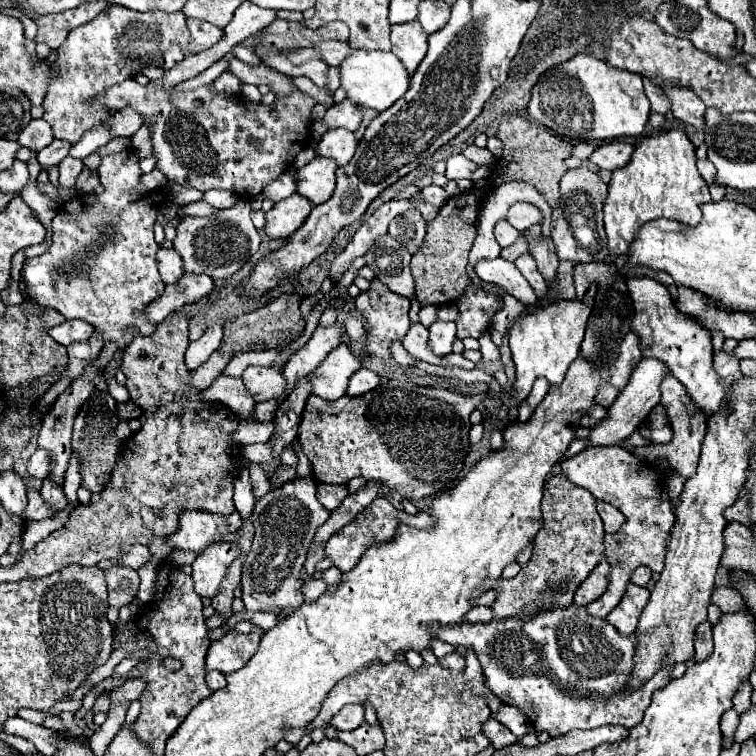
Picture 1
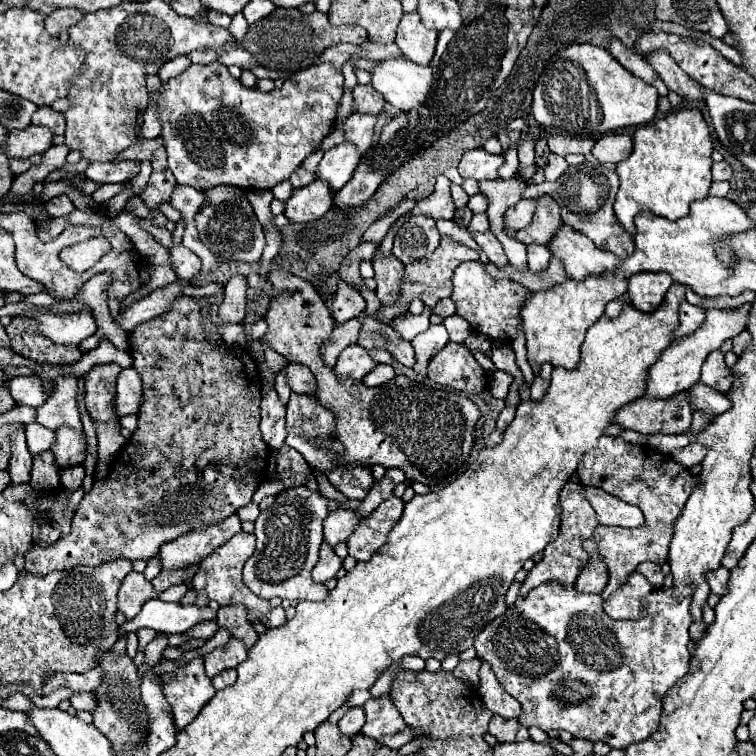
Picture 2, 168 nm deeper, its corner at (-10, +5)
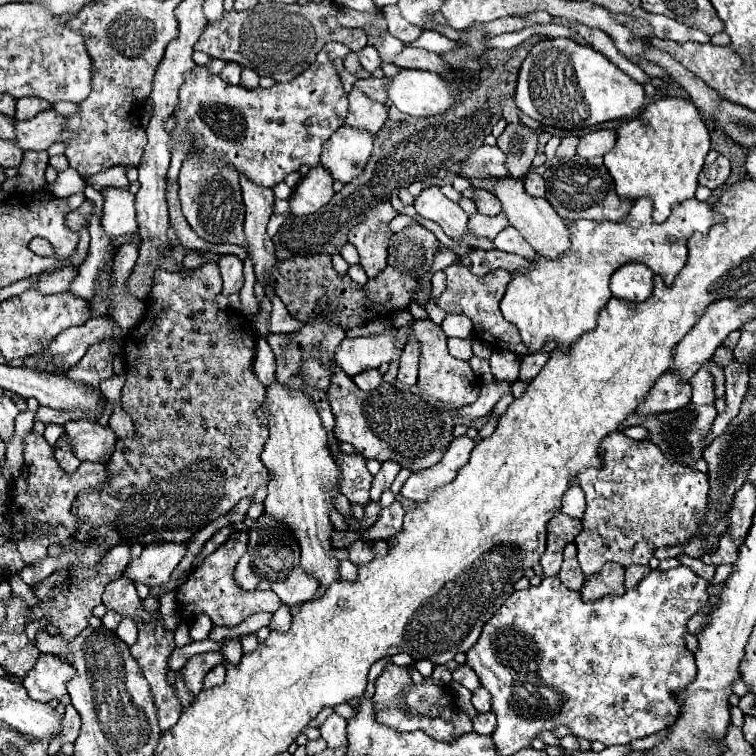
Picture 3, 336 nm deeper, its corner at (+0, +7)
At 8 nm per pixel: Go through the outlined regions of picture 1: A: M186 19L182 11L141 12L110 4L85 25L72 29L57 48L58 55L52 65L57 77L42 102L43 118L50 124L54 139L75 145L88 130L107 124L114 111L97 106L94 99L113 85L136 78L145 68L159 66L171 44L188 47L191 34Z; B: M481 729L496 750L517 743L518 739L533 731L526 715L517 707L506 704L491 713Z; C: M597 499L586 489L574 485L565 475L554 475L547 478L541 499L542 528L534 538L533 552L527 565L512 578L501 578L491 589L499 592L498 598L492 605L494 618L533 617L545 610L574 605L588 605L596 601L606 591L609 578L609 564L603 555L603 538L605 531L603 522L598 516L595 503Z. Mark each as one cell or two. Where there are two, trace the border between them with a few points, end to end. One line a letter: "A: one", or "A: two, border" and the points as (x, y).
A: one
B: two, border (491, 717), (501, 722), (518, 738)
C: two, border (604, 558), (574, 590), (573, 601)

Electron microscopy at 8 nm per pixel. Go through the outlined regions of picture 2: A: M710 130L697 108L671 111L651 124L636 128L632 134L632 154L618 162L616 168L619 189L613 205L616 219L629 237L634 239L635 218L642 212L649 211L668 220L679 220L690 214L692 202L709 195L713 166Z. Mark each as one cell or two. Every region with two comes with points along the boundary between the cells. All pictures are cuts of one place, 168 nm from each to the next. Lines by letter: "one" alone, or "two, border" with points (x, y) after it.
A: one

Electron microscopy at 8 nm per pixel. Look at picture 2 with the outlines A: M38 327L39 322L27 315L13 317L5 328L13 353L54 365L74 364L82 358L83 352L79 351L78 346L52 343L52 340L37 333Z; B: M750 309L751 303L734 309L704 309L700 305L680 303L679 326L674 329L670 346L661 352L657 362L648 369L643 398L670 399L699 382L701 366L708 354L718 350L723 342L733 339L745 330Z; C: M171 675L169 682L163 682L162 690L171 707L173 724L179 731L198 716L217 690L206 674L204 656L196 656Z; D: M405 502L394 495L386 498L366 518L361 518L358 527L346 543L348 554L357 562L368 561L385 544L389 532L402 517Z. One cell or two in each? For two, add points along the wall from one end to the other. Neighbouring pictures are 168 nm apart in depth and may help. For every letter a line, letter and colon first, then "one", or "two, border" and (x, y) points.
A: one
B: two, border (706, 309), (705, 319), (700, 327), (689, 335), (673, 340)
C: one
D: one

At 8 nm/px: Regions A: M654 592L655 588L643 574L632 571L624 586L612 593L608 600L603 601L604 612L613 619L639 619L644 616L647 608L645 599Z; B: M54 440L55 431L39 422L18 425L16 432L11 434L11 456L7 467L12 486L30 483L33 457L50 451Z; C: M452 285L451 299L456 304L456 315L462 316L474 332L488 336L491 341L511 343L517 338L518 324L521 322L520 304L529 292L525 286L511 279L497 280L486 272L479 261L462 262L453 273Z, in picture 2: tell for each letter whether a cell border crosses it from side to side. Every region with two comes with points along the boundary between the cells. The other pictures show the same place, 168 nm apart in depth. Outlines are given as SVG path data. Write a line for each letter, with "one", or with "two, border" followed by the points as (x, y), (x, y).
A: one
B: two, border (24, 426), (27, 450), (32, 457)
C: one

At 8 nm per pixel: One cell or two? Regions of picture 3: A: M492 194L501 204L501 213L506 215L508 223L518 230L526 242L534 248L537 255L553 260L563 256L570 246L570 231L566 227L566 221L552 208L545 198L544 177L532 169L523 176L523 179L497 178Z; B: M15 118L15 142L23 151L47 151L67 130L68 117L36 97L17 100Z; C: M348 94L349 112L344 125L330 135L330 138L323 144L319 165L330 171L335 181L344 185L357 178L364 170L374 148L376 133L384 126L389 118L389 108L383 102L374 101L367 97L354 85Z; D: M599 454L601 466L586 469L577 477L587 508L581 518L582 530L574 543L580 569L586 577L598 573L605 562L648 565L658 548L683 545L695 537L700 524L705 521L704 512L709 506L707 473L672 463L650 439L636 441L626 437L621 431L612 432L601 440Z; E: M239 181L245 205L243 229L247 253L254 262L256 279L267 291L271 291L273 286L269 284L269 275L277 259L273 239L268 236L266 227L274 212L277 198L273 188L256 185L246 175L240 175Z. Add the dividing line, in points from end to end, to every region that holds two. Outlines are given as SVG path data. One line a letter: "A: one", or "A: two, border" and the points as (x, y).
A: two, border (523, 179), (523, 188), (529, 195), (544, 197)
B: two, border (51, 105), (48, 109), (40, 111), (29, 119), (16, 121)
C: two, border (344, 125), (362, 127), (375, 133)
D: one
E: one

